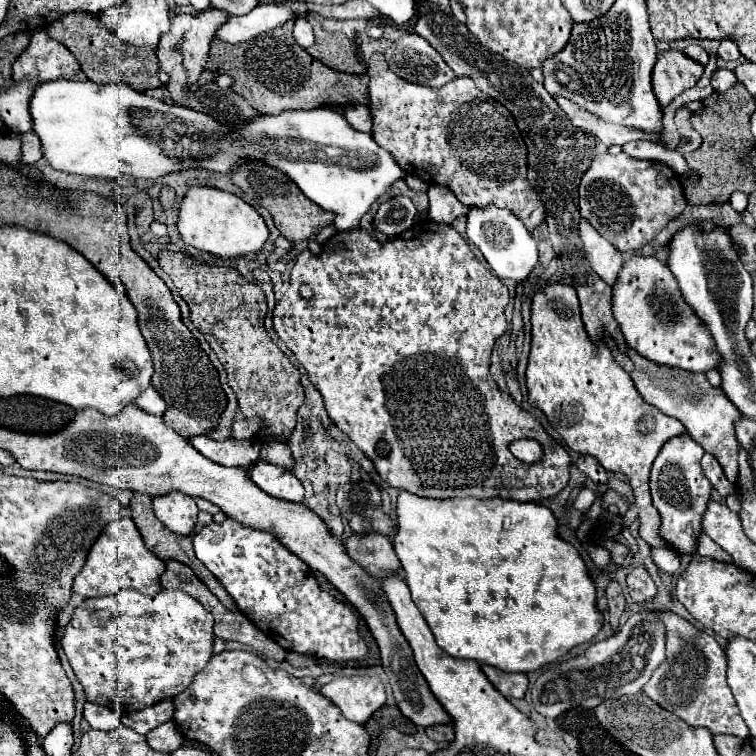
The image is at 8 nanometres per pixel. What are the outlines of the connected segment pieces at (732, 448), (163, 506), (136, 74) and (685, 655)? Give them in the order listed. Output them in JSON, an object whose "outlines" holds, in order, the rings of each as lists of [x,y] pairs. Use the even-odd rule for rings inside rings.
{"outlines":[[[[605,336],[605,342],[607,342],[609,350],[613,352],[613,358],[633,378],[639,394],[651,406],[659,408],[663,414],[677,418],[687,428],[687,432],[705,448],[705,452],[713,454],[719,460],[721,468],[725,470],[725,476],[729,478],[731,484],[735,484],[737,472],[739,472],[739,464],[737,464],[739,442],[735,436],[735,422],[741,418],[741,414],[737,412],[737,408],[733,408],[733,402],[725,396],[725,392],[721,388],[713,388],[709,384],[709,380],[705,378],[705,374],[659,366],[659,364],[639,356],[633,350],[629,350],[627,354],[621,354],[617,350],[617,344],[613,340],[609,340],[609,336]]],[[[171,492],[153,498],[153,508],[155,508],[155,516],[173,534],[181,534],[181,536],[193,534],[193,528],[197,524],[197,514],[199,514],[199,508],[193,498],[181,492]]],[[[71,12],[61,16],[47,28],[47,34],[61,42],[81,64],[81,72],[87,80],[95,84],[109,84],[109,82],[125,82],[139,92],[153,90],[157,86],[157,56],[149,48],[127,46],[117,40],[117,36],[107,30],[97,16],[85,12]]],[[[661,610],[659,618],[667,626],[667,660],[653,672],[641,692],[691,726],[705,726],[713,734],[733,734],[743,740],[749,738],[747,724],[743,722],[727,684],[725,650],[713,636],[699,632],[671,610]]]]}

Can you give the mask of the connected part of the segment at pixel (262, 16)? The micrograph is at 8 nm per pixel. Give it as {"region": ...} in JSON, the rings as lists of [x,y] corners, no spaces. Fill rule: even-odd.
{"region":[[[261,4],[253,8],[249,14],[243,16],[229,16],[229,20],[217,30],[217,38],[223,42],[239,44],[245,40],[251,40],[259,34],[265,34],[271,28],[283,26],[289,20],[301,18],[299,12],[295,12],[287,4]]]}

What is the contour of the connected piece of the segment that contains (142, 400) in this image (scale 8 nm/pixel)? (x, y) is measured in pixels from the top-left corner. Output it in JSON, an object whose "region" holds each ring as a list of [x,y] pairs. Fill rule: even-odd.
{"region":[[[149,386],[149,388],[135,400],[135,406],[141,408],[141,410],[145,410],[147,414],[157,414],[157,416],[163,416],[163,414],[165,414],[165,408],[167,408],[165,400],[159,396],[159,392],[157,392],[153,386]]]}

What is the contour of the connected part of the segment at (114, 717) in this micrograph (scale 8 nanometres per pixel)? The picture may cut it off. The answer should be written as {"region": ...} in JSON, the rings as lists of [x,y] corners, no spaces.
{"region":[[[85,702],[83,716],[95,730],[113,730],[121,724],[117,712],[113,712],[111,708],[105,708],[101,704],[93,704],[93,702]]]}

